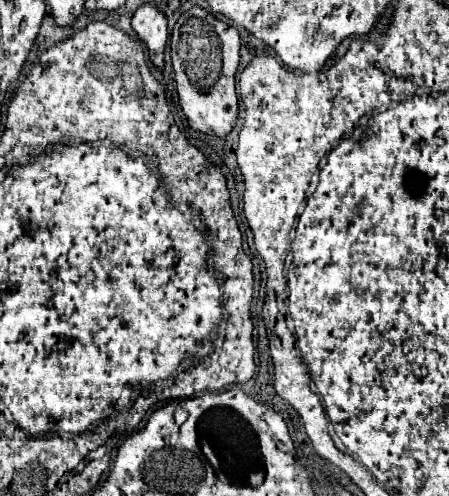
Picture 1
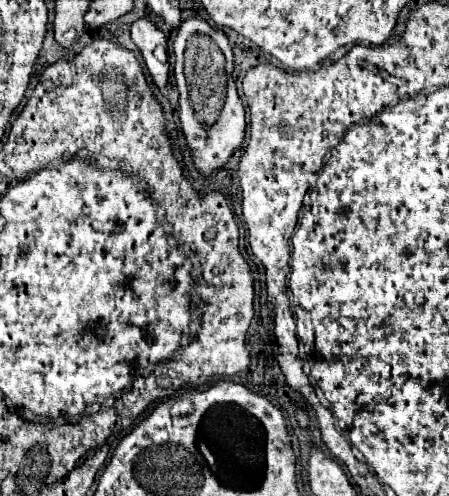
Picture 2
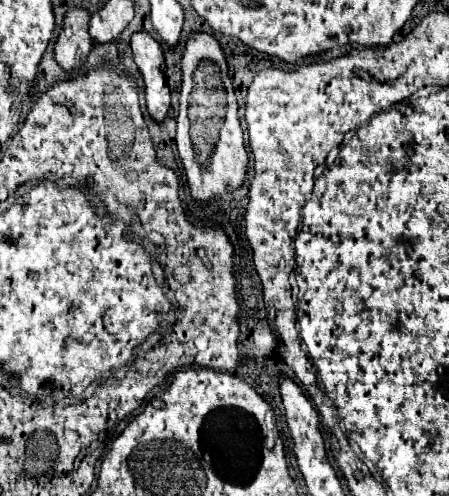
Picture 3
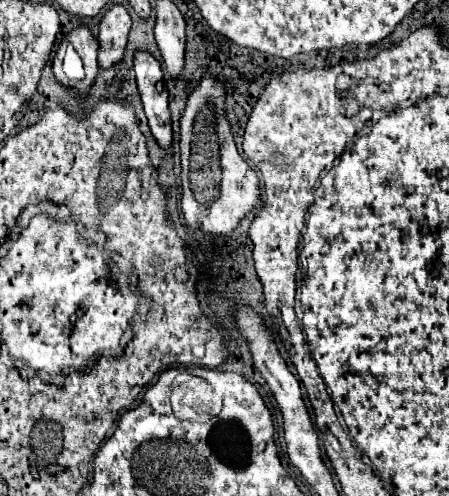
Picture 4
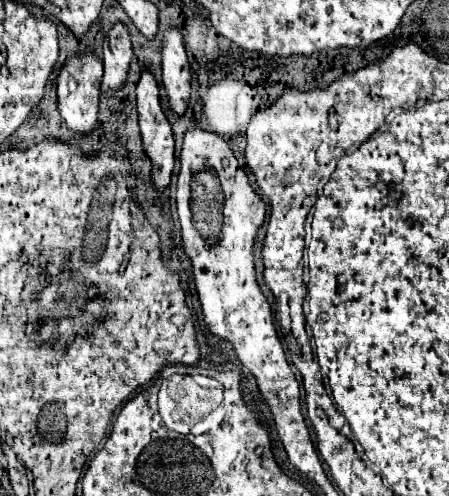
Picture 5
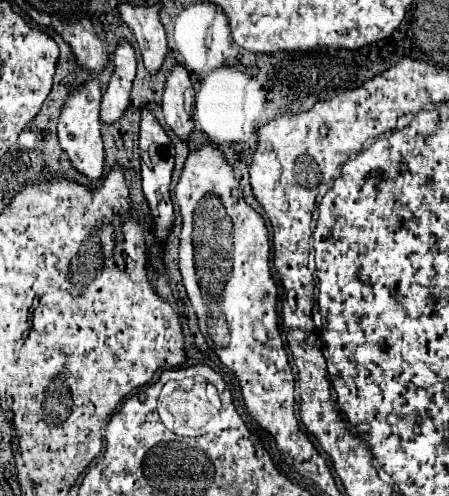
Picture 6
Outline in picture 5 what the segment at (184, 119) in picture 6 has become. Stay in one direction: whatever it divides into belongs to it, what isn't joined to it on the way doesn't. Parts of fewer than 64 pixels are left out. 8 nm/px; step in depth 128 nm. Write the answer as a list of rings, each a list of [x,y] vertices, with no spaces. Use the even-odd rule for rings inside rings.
[[[170,28],[164,34],[162,50],[162,86],[168,92],[168,110],[174,116],[184,116],[190,104],[190,66],[184,52],[180,30]]]

